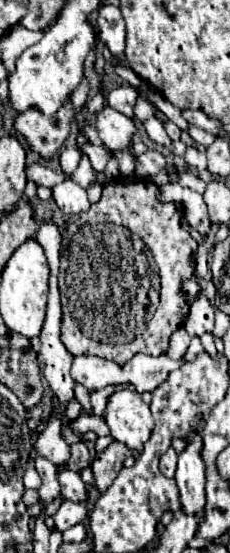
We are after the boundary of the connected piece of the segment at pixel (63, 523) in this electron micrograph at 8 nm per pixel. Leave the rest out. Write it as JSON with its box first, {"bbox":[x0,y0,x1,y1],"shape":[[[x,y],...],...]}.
{"bbox":[53,499,87,531],"shape":[[[65,499],[53,519],[55,519],[55,527],[59,531],[65,531],[65,529],[69,529],[69,527],[87,519],[87,505],[81,503],[81,501],[75,503],[75,501]]]}

